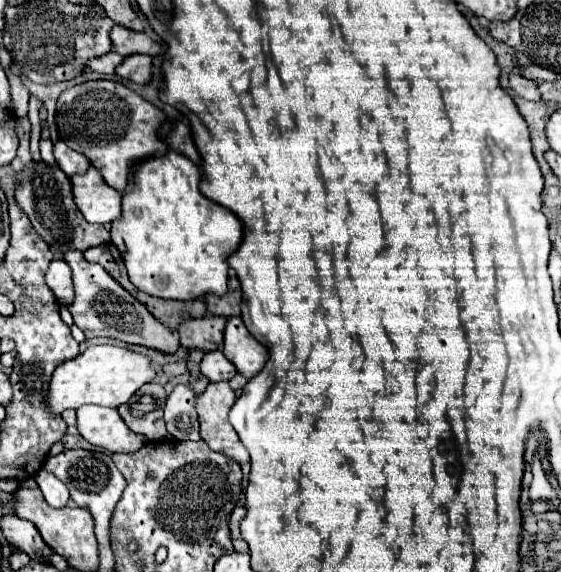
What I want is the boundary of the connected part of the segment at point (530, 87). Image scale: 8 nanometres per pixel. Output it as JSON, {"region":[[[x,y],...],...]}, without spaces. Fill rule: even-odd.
{"region":[[[519,71],[511,73],[509,85],[511,85],[511,91],[515,95],[521,95],[527,101],[541,101],[541,95],[537,91],[537,83],[531,81],[531,79],[525,79],[523,75],[519,75]]]}

